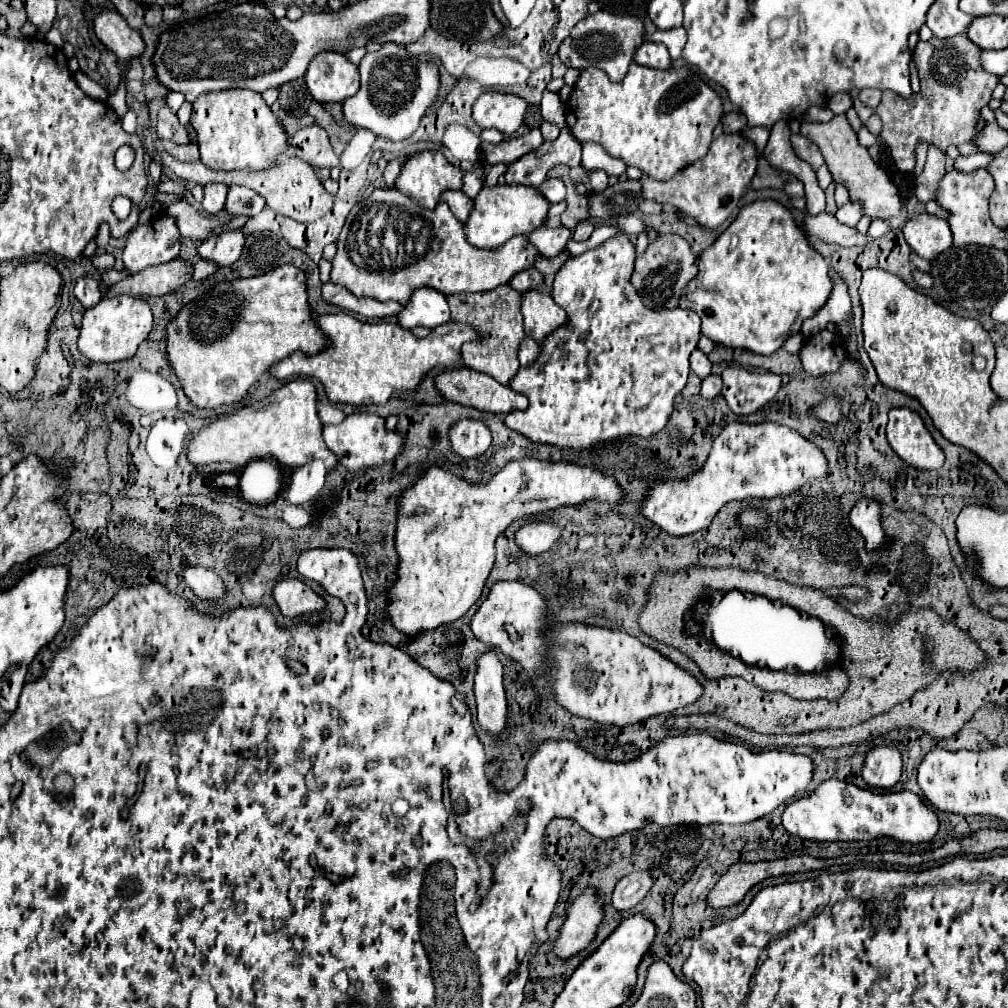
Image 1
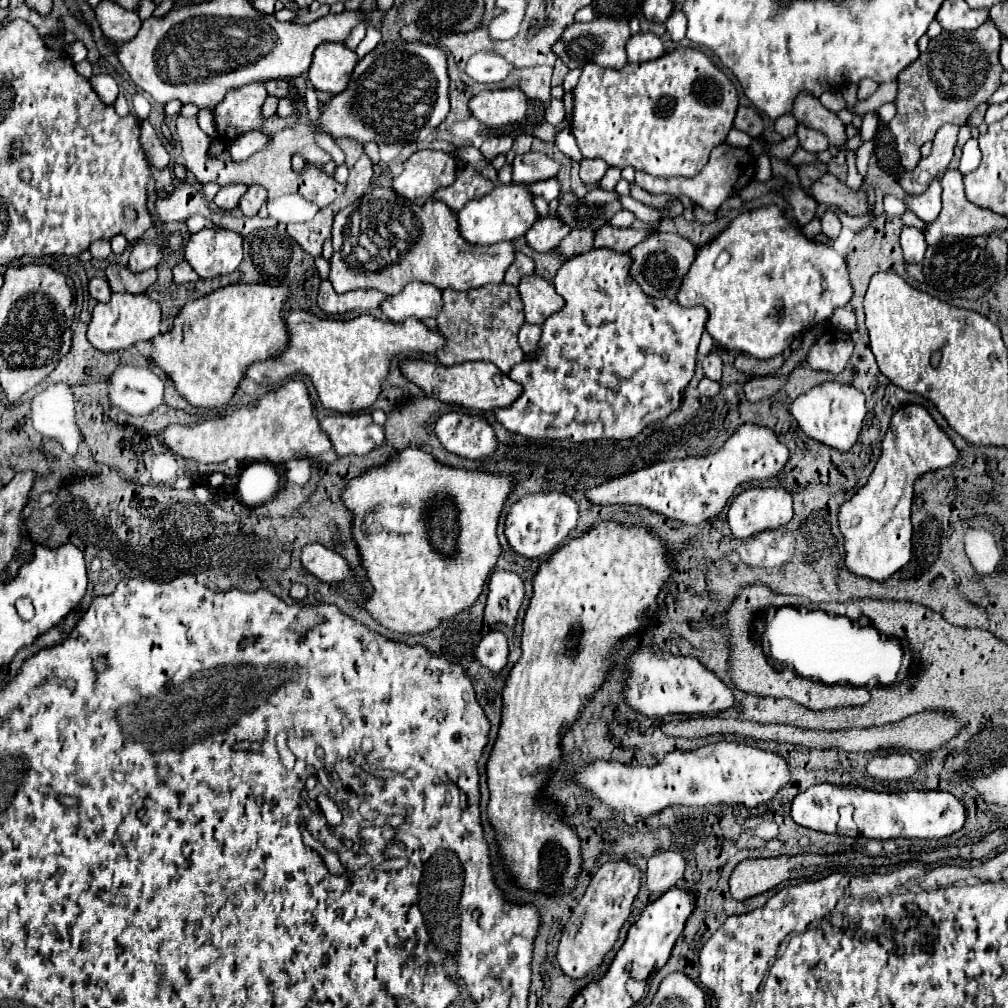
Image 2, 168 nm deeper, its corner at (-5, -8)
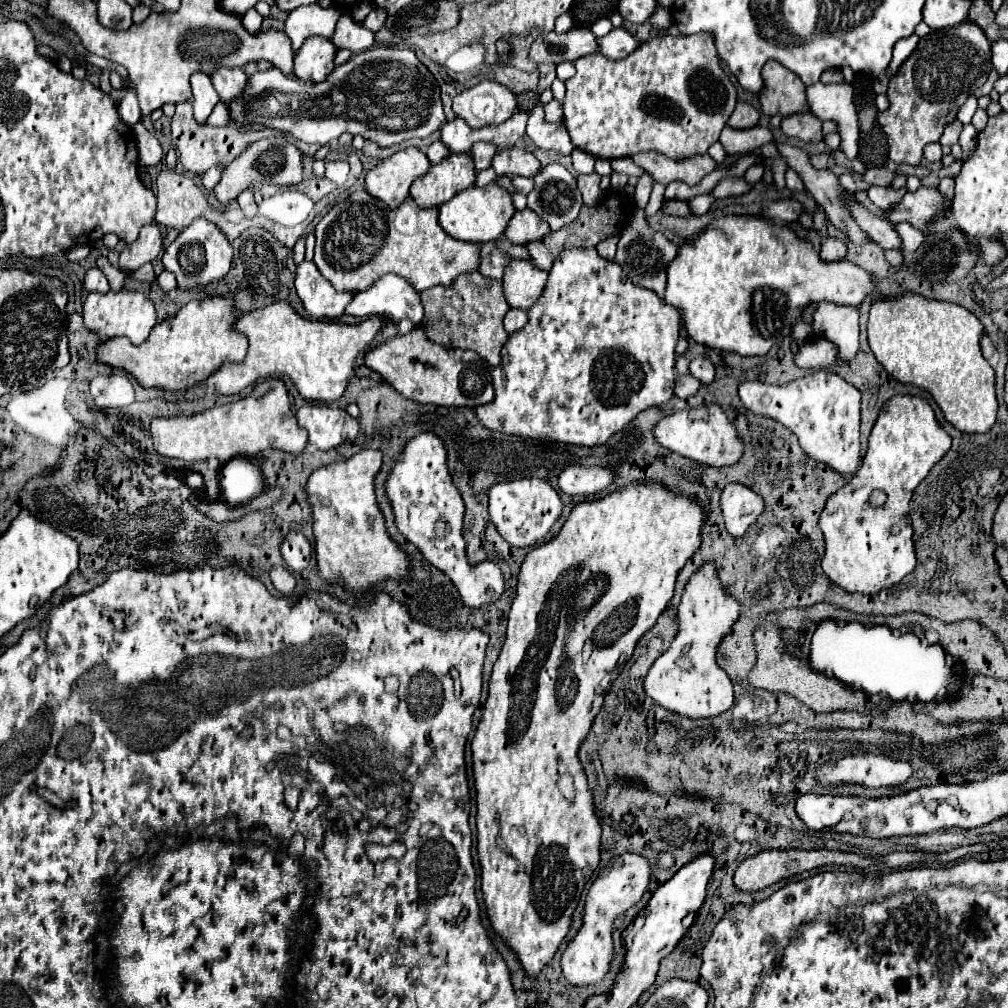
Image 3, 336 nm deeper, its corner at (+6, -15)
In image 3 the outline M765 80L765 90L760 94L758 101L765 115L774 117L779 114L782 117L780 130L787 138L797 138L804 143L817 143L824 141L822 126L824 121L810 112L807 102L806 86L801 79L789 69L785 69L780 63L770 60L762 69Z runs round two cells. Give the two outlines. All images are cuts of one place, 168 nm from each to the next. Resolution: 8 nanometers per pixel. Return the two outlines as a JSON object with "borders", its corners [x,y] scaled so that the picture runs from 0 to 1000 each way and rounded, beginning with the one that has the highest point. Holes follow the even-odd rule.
{"borders":[[[[764,60],[757,66],[756,73],[758,73],[759,89],[754,93],[752,100],[759,114],[768,116],[773,113],[773,115],[779,117],[784,114],[804,111],[800,85],[785,69],[779,68],[774,63]]],[[[802,111],[776,117],[774,129],[781,137],[788,136],[798,142],[811,142],[811,140],[817,140],[816,122],[817,120],[813,116]]]]}

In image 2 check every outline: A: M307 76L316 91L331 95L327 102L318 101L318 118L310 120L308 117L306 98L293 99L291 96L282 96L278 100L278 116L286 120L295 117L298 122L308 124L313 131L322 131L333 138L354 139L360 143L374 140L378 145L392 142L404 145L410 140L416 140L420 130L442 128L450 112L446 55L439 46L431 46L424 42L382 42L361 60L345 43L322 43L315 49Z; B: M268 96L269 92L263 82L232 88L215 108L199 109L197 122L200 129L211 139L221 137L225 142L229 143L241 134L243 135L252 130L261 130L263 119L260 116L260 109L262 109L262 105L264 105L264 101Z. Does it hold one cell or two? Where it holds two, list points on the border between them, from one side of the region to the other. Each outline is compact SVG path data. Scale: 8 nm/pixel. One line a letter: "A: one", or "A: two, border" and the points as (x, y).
A: two, border (358, 59), (351, 71), (346, 86), (341, 91), (331, 95)
B: two, border (214, 108), (214, 123), (219, 136)

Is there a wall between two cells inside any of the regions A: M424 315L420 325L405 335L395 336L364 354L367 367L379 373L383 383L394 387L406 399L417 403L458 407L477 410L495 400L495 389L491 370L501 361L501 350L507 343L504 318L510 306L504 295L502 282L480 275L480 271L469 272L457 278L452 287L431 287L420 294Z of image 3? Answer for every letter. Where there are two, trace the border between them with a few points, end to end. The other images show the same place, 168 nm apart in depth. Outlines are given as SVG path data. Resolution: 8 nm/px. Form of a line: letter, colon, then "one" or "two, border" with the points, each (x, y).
A: two, border (420, 325), (421, 332), (430, 342), (435, 342), (447, 348), (472, 350), (492, 367)

